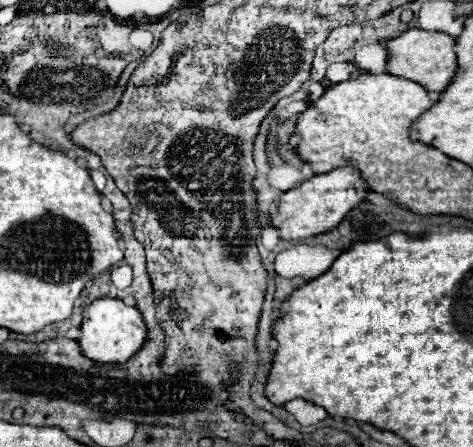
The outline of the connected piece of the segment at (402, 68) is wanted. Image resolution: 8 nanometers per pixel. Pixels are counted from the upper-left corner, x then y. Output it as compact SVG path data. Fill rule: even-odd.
M408 29L396 39L386 41L388 49L388 61L386 61L386 73L410 79L430 93L440 93L446 89L446 85L452 81L456 73L456 53L454 53L454 39L446 33L430 33L422 29Z

